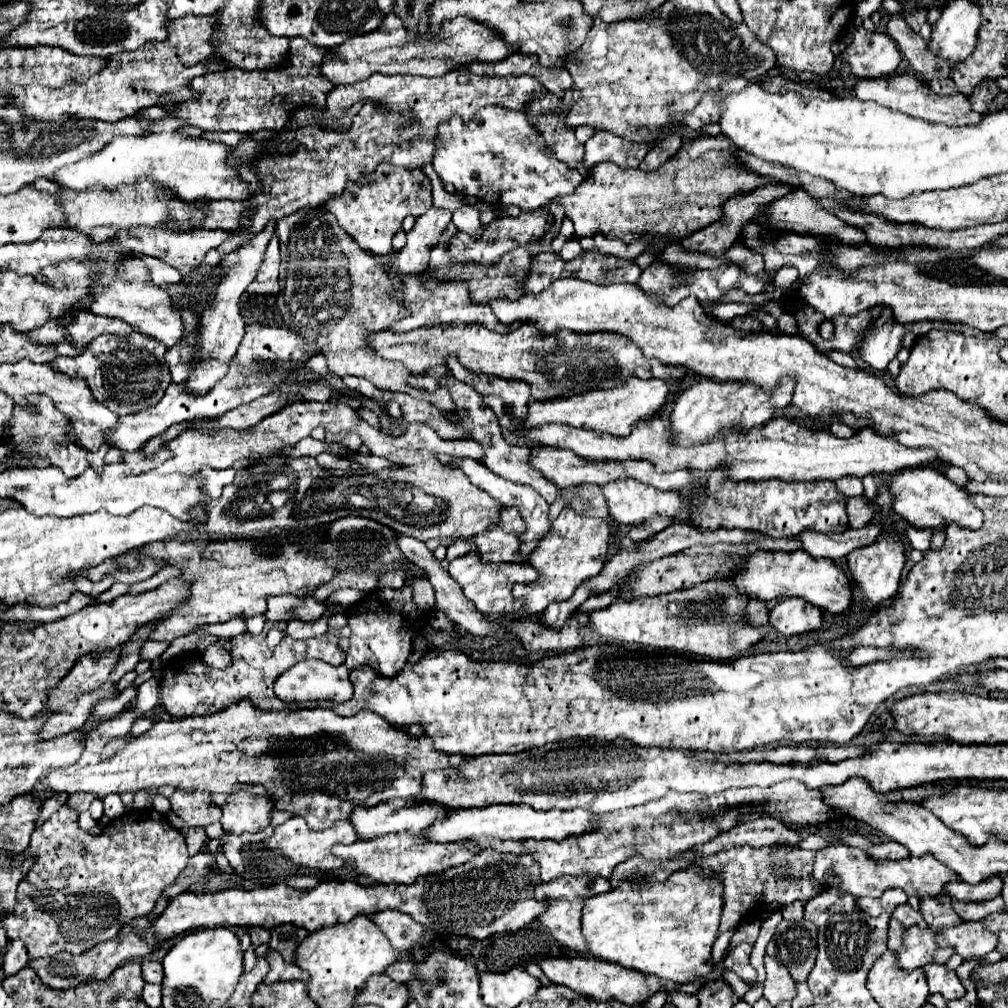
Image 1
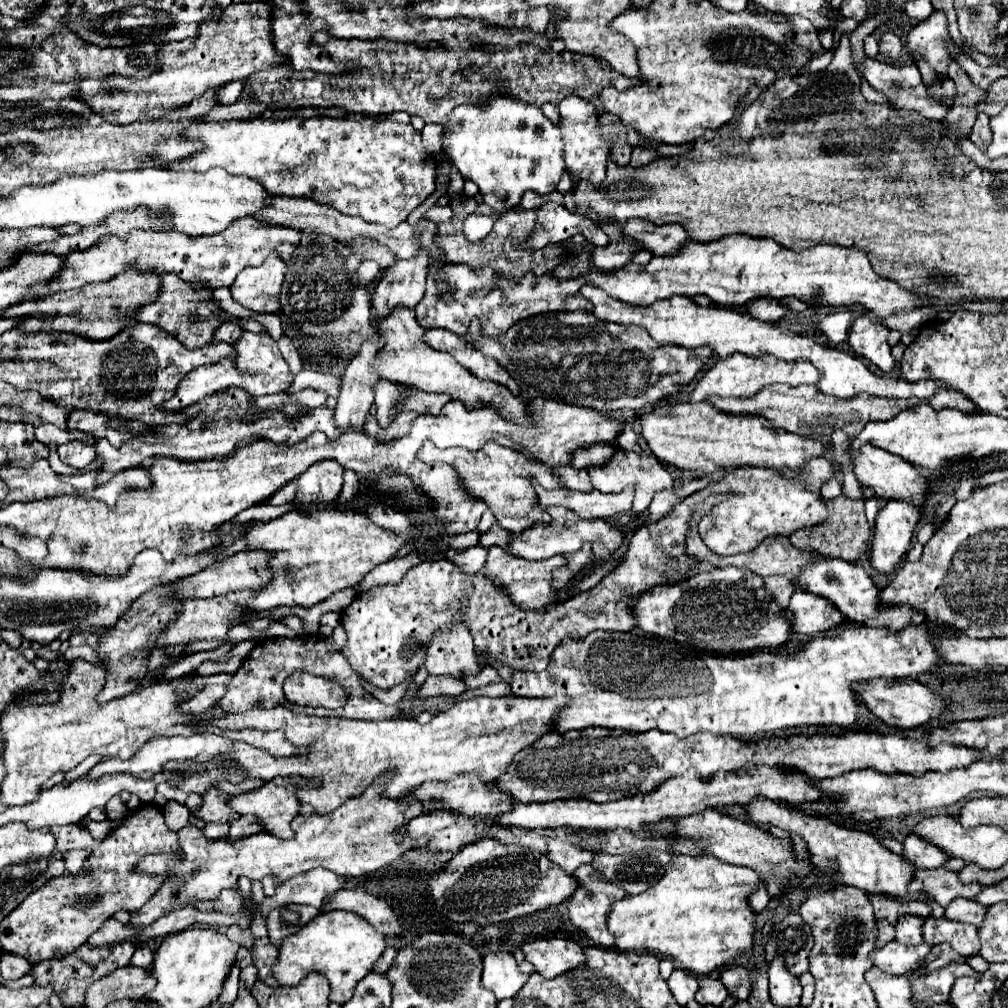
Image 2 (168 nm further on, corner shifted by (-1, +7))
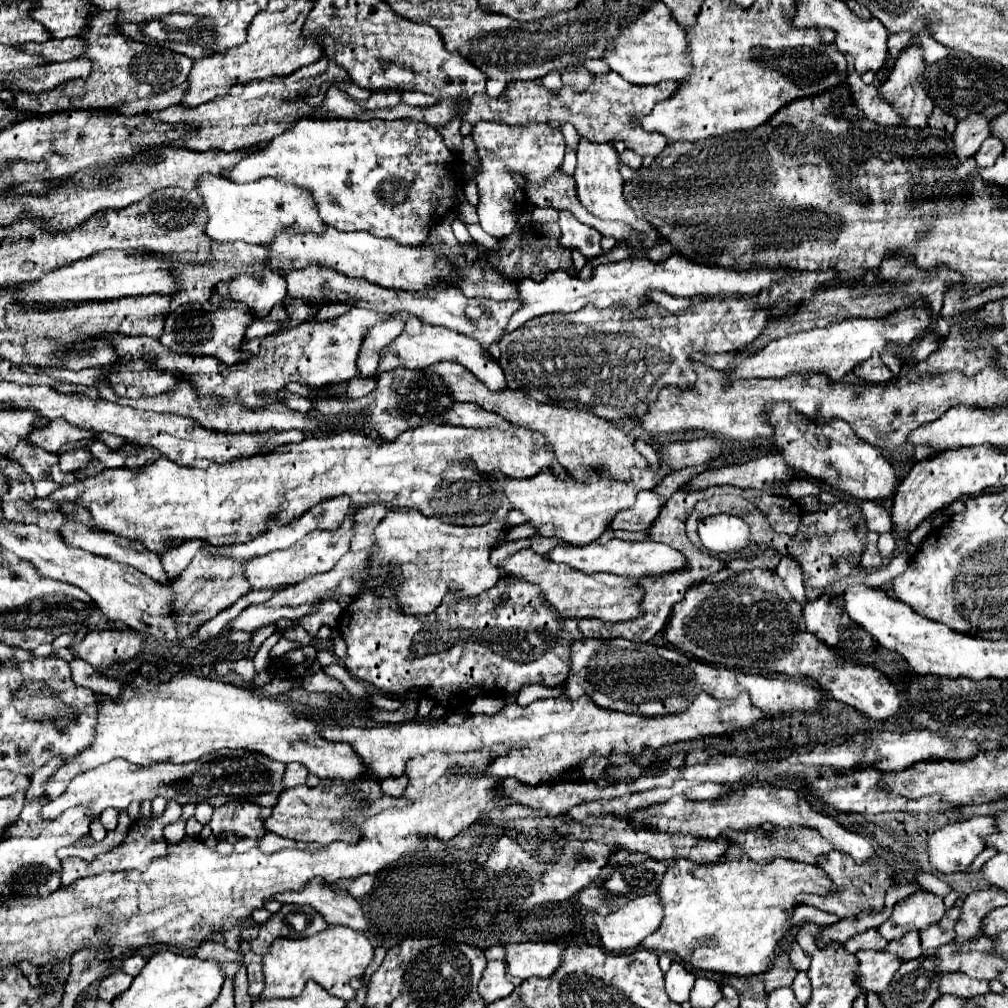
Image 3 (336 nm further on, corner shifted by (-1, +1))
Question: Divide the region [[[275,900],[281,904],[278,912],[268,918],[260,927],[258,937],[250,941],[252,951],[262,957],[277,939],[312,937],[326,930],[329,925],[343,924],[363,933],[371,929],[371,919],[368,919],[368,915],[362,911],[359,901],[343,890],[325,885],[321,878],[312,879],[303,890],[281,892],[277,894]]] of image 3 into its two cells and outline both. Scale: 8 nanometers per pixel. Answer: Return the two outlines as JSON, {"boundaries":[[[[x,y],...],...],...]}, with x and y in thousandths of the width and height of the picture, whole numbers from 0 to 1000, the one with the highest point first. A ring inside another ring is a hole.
{"boundaries":[[[[318,871],[310,872],[301,883],[279,885],[273,893],[279,898],[309,899],[326,918],[340,917],[360,926],[368,922],[368,912],[359,904],[356,894],[340,883],[322,878]]],[[[282,897],[258,920],[256,930],[248,934],[250,943],[264,947],[270,935],[278,931],[306,931],[323,923],[326,917],[305,898]]]]}

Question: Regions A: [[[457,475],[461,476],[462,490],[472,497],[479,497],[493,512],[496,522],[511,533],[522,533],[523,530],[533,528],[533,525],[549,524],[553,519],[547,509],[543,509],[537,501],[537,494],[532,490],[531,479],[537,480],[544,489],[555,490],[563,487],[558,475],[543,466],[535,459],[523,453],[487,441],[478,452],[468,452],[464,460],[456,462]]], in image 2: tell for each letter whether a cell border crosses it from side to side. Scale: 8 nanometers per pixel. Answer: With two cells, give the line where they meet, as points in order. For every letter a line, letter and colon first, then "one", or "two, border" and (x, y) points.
A: one

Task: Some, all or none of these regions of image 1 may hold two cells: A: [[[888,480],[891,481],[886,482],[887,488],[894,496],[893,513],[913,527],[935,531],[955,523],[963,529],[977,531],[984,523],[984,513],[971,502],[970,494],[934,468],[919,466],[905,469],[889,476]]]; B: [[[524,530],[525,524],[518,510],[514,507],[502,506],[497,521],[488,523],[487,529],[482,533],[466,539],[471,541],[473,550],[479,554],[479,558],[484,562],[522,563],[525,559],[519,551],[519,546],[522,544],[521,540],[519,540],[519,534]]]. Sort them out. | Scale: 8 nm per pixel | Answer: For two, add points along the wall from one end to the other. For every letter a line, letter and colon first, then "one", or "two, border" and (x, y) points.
A: one
B: one

